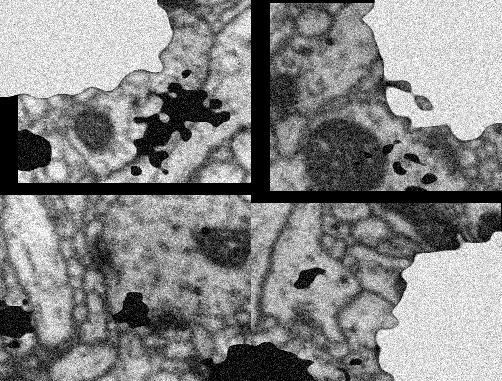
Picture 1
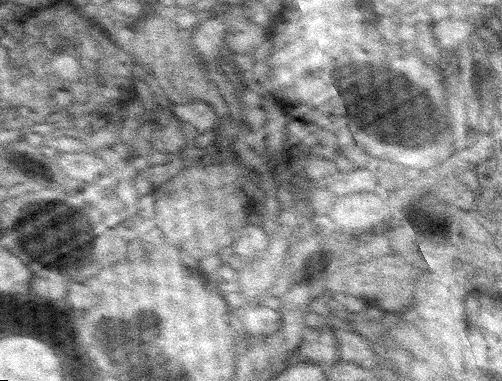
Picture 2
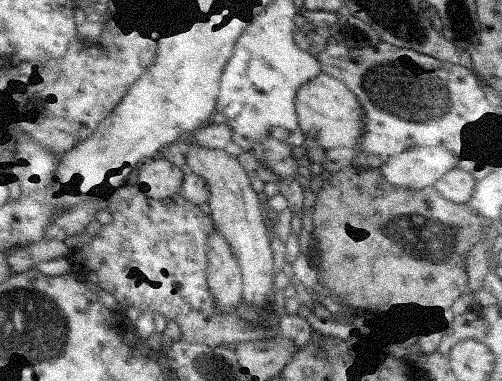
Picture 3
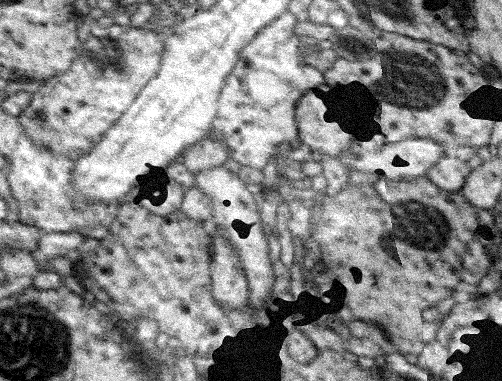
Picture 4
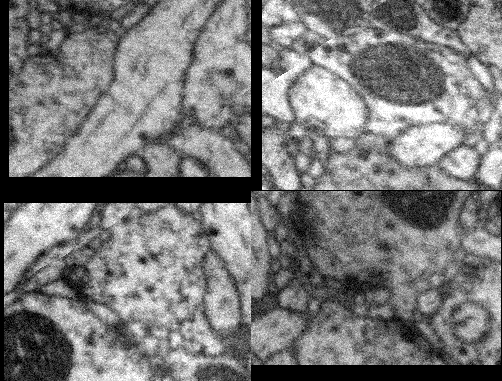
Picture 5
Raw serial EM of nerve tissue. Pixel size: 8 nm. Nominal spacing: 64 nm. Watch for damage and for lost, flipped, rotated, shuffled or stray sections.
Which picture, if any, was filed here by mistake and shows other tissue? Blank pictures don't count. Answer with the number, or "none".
2

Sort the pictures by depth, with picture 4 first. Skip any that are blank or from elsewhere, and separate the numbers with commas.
4, 3, 5, 1

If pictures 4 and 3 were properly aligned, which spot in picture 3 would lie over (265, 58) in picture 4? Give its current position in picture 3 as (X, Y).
(263, 45)

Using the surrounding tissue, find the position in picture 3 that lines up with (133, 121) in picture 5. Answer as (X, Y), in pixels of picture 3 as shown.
(170, 108)

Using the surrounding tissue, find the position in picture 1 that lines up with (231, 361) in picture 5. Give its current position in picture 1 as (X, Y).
(25, 369)

